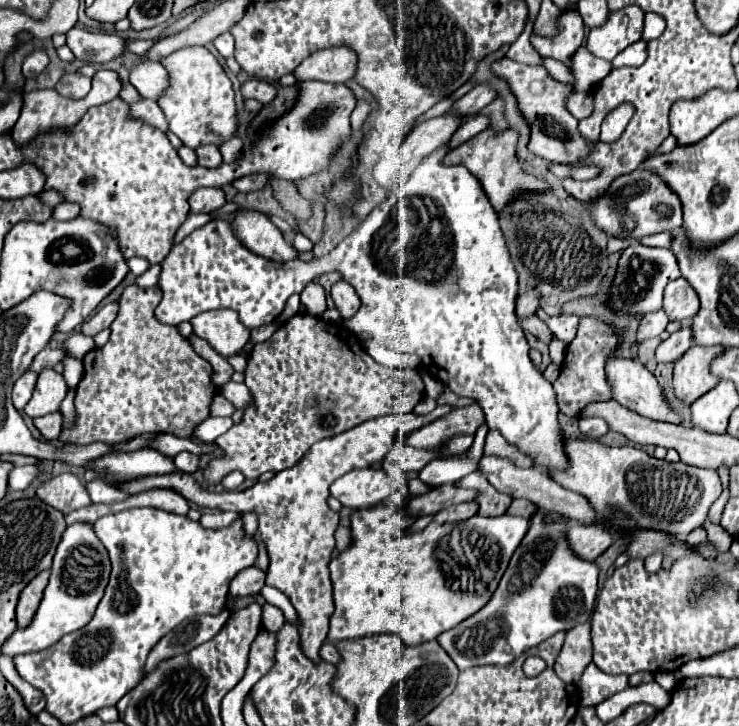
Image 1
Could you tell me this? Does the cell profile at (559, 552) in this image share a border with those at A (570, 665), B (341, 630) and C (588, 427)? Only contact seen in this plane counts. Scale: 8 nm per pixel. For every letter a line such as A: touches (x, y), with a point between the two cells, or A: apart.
A: touches (577, 625)
B: touches (493, 592)
C: apart

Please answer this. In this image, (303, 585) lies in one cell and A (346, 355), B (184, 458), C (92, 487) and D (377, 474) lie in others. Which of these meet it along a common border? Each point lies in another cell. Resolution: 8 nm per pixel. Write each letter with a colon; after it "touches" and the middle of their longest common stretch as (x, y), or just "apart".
A: touches (328, 437)
B: touches (184, 472)
C: touches (121, 490)
D: touches (345, 473)

